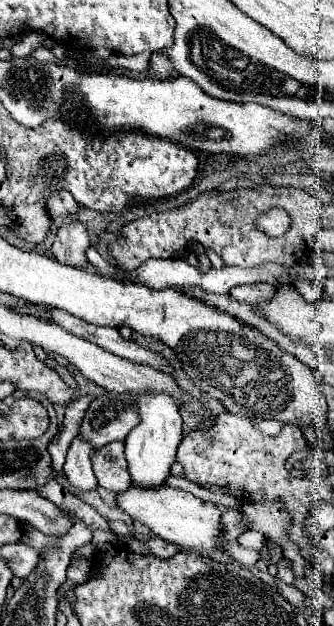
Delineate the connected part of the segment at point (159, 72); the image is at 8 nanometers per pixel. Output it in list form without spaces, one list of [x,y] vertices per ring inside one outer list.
[[[154,54],[152,56],[152,60],[150,60],[150,72],[154,74],[154,78],[158,78],[158,80],[166,80],[166,78],[176,78],[176,76],[180,76],[176,70],[174,70],[174,66],[170,64],[170,60],[166,60],[168,56],[164,56],[164,54]]]

